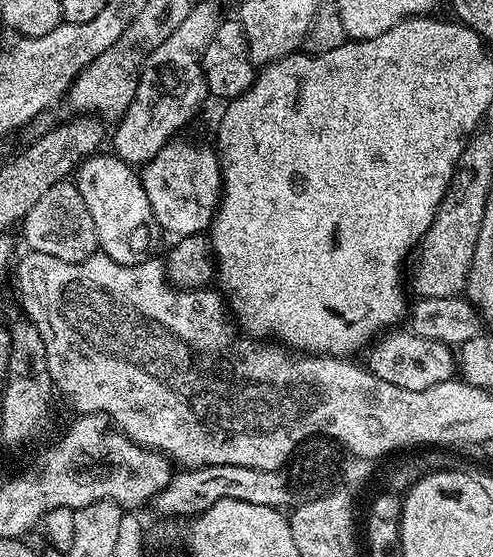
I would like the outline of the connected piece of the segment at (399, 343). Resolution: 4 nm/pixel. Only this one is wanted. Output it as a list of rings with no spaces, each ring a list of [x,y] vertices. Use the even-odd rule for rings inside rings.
[[[389,332],[378,337],[367,350],[367,368],[375,376],[379,376],[379,380],[387,380],[387,384],[408,388],[411,392],[423,392],[423,388],[435,388],[435,384],[443,384],[454,377],[454,347],[439,340],[427,340],[412,332],[393,333],[397,332]]]

